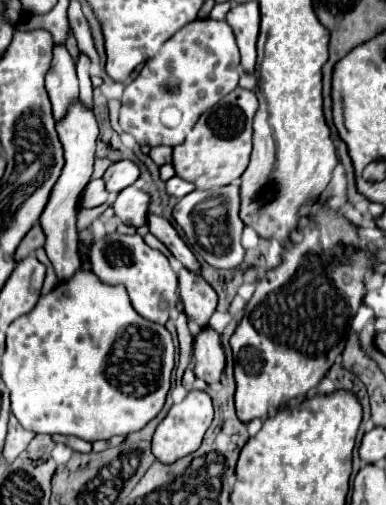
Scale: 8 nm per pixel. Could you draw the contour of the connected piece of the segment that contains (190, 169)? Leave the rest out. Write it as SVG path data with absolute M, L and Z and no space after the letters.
M234 88L212 110L204 112L182 144L172 148L172 166L176 176L192 182L198 190L218 188L240 178L248 166L252 150L252 116L256 112L256 96L252 90Z

